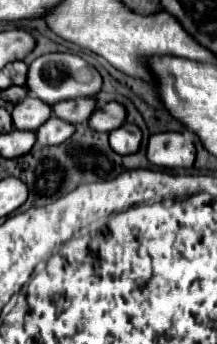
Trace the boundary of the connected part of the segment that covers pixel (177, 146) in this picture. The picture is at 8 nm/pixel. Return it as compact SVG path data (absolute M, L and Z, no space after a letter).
M163 132L149 138L147 160L159 168L191 168L195 162L195 144L189 134Z

